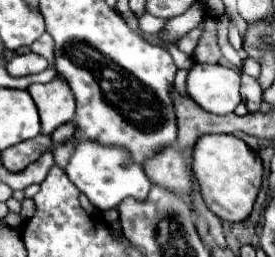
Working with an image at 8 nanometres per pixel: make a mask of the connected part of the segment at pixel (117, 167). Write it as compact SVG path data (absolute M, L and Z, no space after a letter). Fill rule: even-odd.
M82 140L76 144L66 174L74 182L74 186L80 192L84 192L98 210L116 208L128 196L144 200L152 186L144 168L140 164L134 164L134 160L130 160L130 152L126 152L126 148L118 148L114 144L104 146L94 140Z

